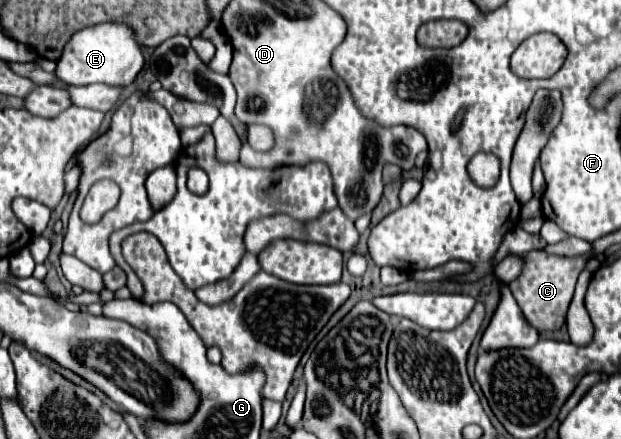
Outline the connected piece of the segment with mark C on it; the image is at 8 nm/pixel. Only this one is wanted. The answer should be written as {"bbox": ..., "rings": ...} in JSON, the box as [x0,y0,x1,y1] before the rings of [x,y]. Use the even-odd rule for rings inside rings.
{"bbox":[510,251,588,331],"rings":[[[530,251],[528,257],[524,257],[524,273],[510,283],[510,291],[518,301],[520,309],[524,309],[528,321],[536,325],[536,329],[552,331],[564,323],[576,279],[584,269],[586,259],[588,257],[558,257],[558,255],[548,255],[544,251]]]}

